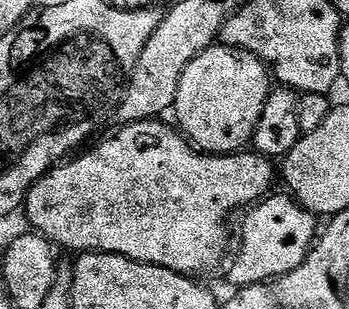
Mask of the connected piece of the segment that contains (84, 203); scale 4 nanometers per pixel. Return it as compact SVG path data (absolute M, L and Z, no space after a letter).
M154 119L121 125L118 133L102 145L86 148L77 155L82 157L74 156L50 169L30 187L25 197L23 214L33 224L30 226L54 246L74 249L77 255L114 253L194 279L200 278L200 273L211 272L220 263L229 241L229 229L225 226L229 213L252 206L274 188L274 162L256 151L206 155L194 148L172 124L165 123Z

